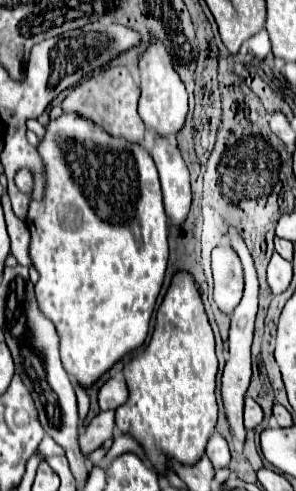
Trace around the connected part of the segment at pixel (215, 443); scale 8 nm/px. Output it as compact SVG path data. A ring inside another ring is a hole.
M213 433L209 443L207 443L205 455L213 461L215 469L227 467L229 465L229 447L227 447L227 441L219 433Z

